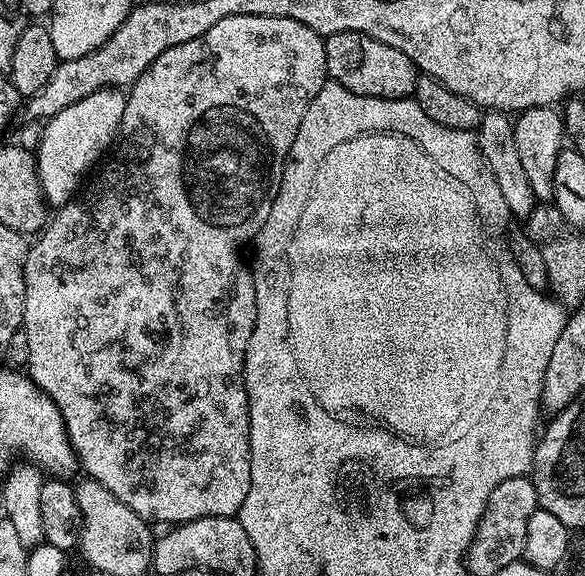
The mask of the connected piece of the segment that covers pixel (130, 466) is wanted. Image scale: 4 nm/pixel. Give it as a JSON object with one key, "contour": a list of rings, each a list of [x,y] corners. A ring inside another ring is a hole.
{"contour":[[[224,17],[224,21],[212,25],[212,29],[208,29],[208,33],[204,33],[204,37],[184,41],[184,45],[172,45],[172,49],[160,53],[160,57],[156,57],[156,61],[152,61],[152,65],[148,65],[144,74],[135,83],[130,84],[126,95],[126,104],[124,105],[120,138],[112,151],[114,159],[107,158],[97,168],[93,178],[81,188],[80,193],[75,195],[69,203],[65,203],[63,207],[59,207],[53,212],[49,216],[46,226],[42,228],[37,238],[29,244],[26,252],[26,264],[24,265],[26,300],[24,301],[24,317],[22,318],[22,331],[24,336],[26,335],[26,363],[30,366],[28,368],[29,377],[60,409],[66,432],[70,438],[70,444],[74,447],[75,455],[78,456],[81,470],[89,478],[102,483],[118,500],[124,505],[128,505],[128,509],[132,509],[132,513],[136,513],[151,525],[157,525],[157,523],[177,525],[209,515],[234,517],[237,516],[238,511],[244,505],[244,497],[248,497],[248,485],[250,484],[250,393],[246,389],[242,370],[244,369],[244,357],[250,349],[252,329],[256,325],[256,285],[254,284],[253,270],[248,266],[247,260],[246,263],[242,260],[242,250],[245,247],[247,250],[248,244],[260,229],[260,225],[264,225],[264,221],[267,220],[270,198],[275,191],[280,189],[282,170],[286,164],[288,153],[292,149],[292,141],[296,141],[296,133],[300,133],[300,121],[304,121],[304,113],[308,113],[308,105],[312,105],[312,97],[316,97],[316,93],[320,93],[320,89],[327,81],[325,38],[312,33],[312,29],[308,29],[308,25],[300,25],[300,21],[288,21],[288,17]]]}

